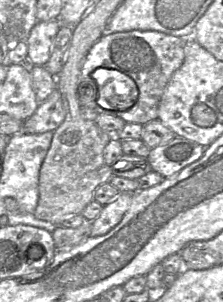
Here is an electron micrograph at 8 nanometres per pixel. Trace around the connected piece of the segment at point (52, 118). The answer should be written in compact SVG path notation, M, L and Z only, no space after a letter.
M56 88L45 101L39 103L34 114L23 122L23 132L31 134L54 132L64 121L64 118L62 96Z

